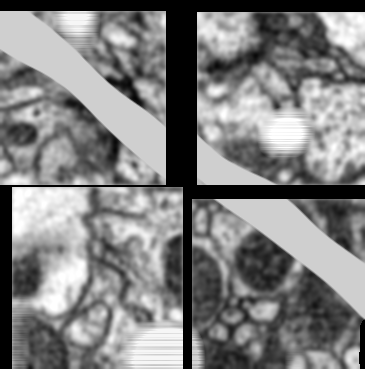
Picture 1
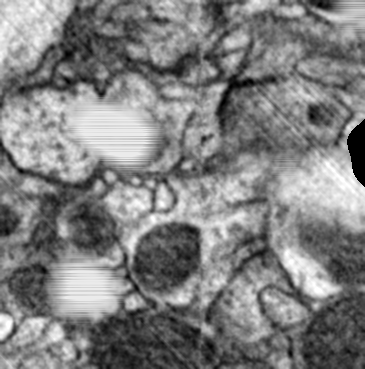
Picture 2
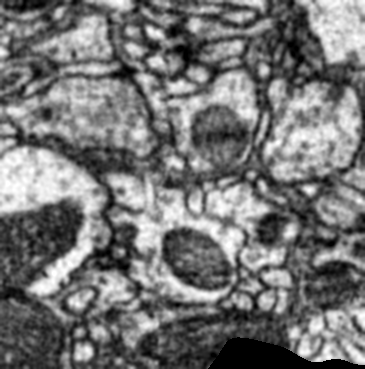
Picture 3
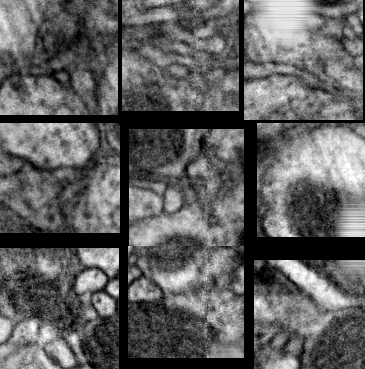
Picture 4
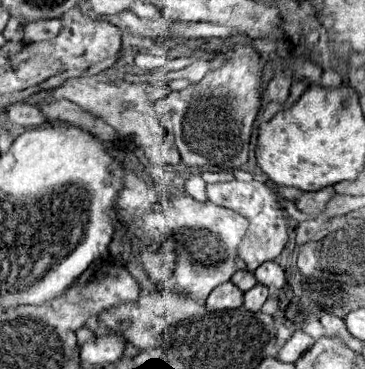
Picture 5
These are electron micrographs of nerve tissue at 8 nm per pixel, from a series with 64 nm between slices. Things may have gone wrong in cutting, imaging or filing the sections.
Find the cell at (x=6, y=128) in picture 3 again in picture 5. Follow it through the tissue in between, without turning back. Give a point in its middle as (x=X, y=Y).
(x=27, y=116)

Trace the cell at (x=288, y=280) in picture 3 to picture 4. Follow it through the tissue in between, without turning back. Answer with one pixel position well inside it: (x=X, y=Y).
(x=92, y=280)

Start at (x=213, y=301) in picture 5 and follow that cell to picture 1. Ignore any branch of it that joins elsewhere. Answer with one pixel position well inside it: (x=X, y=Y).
(x=220, y=333)

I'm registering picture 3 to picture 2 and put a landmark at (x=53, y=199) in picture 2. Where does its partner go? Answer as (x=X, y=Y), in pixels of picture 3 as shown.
(x=312, y=199)

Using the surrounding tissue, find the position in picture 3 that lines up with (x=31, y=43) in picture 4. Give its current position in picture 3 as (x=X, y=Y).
(x=325, y=45)

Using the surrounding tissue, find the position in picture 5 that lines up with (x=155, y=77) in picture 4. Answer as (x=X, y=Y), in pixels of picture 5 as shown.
(x=201, y=90)

